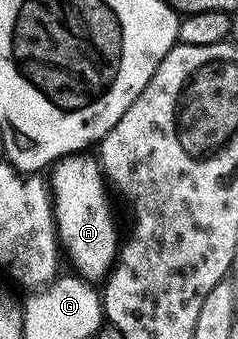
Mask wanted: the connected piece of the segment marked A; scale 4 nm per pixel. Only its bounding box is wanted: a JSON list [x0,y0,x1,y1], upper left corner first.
[50,154,121,281]

